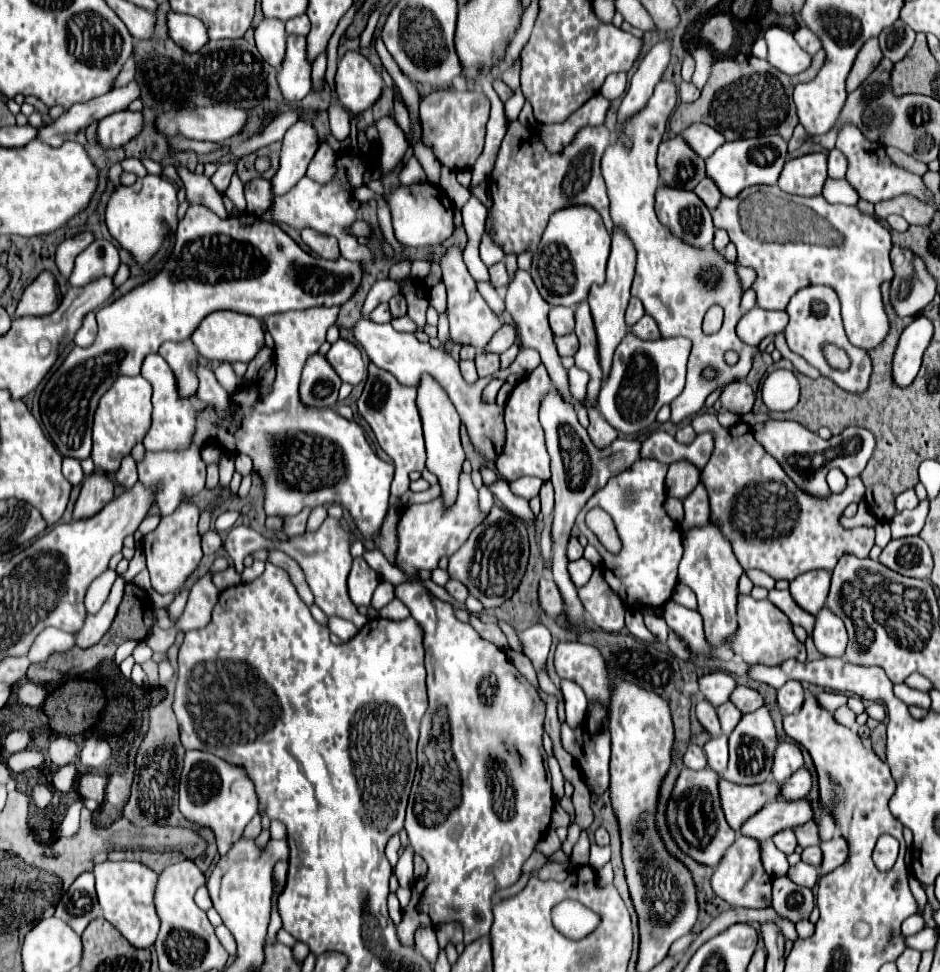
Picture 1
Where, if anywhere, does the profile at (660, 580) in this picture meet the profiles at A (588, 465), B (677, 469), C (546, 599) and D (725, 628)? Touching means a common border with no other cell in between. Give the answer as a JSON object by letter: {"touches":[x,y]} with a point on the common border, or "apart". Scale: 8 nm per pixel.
{"A":{"touches":[601,487]},"B":{"touches":[664,480]},"C":"apart","D":{"touches":[681,557]}}

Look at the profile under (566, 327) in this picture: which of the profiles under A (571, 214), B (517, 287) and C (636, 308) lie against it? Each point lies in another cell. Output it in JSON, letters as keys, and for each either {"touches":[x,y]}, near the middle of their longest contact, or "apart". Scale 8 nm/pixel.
{"A":{"touches":[563,305]},"B":{"touches":[548,323]},"C":"apart"}

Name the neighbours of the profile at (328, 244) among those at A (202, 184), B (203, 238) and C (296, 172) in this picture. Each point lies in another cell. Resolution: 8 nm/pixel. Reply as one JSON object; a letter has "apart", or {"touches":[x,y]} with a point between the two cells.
{"A":"apart","B":{"touches":[330,259]},"C":"apart"}

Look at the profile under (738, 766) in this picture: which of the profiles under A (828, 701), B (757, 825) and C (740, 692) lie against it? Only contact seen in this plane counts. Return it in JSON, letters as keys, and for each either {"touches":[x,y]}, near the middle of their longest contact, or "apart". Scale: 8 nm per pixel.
{"A":"apart","B":"apart","C":{"touches":[753,710]}}

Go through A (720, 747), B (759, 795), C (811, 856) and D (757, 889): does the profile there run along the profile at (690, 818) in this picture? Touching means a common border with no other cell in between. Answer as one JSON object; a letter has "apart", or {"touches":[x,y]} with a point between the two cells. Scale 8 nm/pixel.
{"A":{"touches":[713,770]},"B":{"touches":[721,808]},"C":"apart","D":{"touches":[725,851]}}

